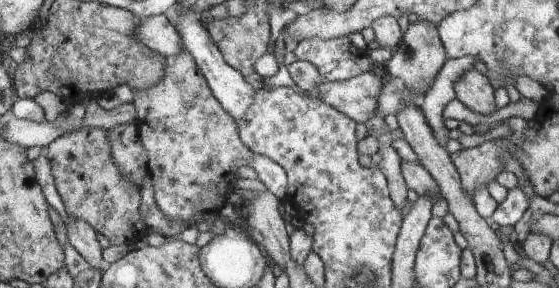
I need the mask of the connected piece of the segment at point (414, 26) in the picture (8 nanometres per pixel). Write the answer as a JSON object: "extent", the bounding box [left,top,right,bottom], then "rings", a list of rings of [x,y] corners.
{"extent":[383,20,446,90],"rings":[[[428,20],[414,23],[404,23],[404,33],[397,47],[394,48],[392,58],[383,67],[390,77],[401,78],[409,90],[428,90],[433,84],[441,67],[446,63],[446,50],[438,33],[438,25]]]}

